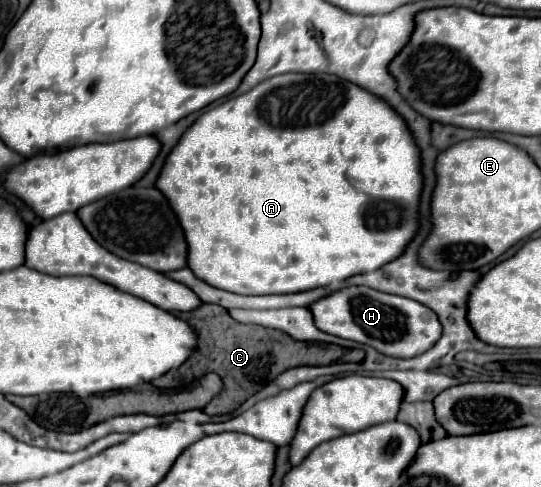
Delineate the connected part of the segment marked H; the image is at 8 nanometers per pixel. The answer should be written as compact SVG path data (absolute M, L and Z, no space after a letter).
M347 286L333 292L327 298L321 298L309 306L315 318L315 326L327 334L355 340L367 344L377 352L393 358L415 358L427 352L441 338L441 322L437 314L427 306L385 292L377 292L365 286Z

